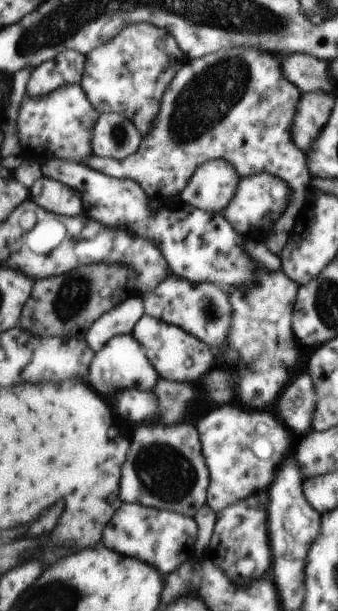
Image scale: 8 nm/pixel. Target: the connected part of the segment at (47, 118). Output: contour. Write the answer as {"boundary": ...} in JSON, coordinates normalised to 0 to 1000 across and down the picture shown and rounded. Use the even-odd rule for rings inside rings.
{"boundary":[[[180,139],[115,164],[92,164],[71,155],[50,187],[56,237],[115,264],[178,259],[225,267],[272,255],[272,211],[290,185],[237,139]]]}

